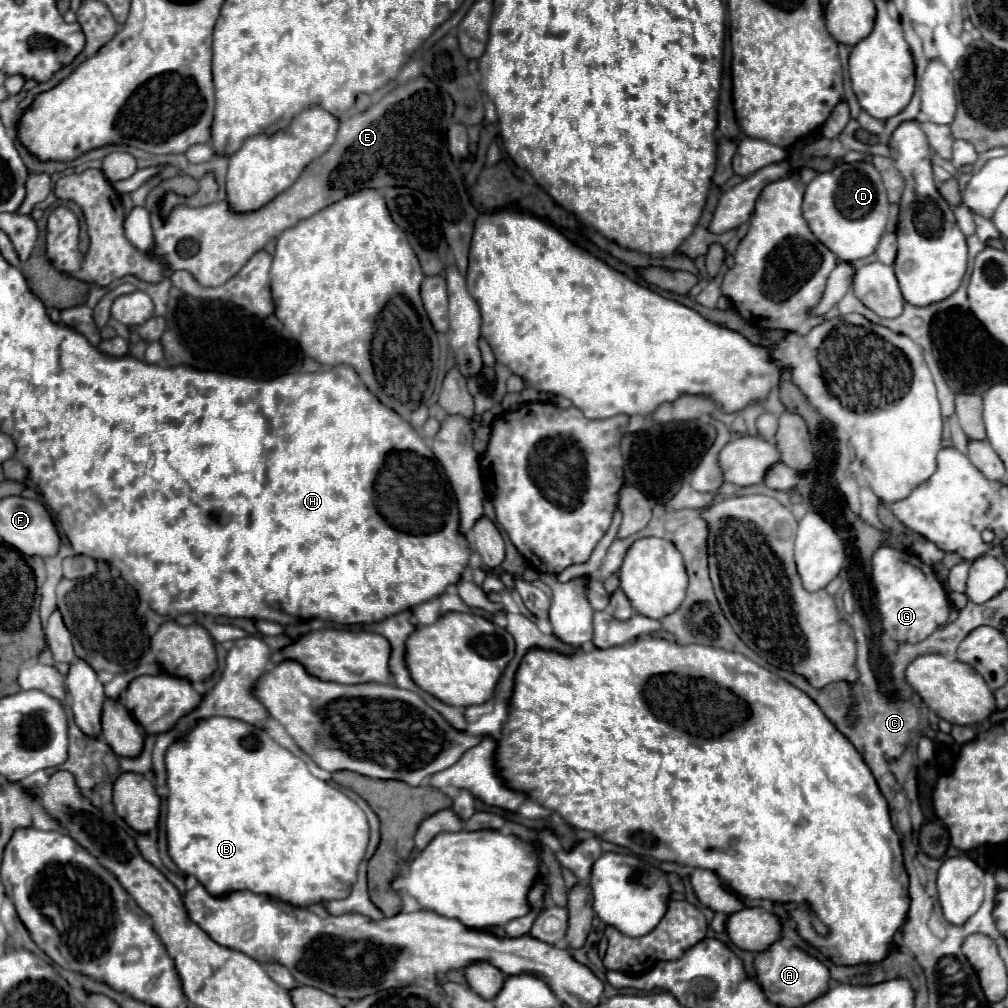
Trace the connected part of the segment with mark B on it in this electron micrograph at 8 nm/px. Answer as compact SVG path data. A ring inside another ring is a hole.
M208 717L200 719L190 731L186 731L182 737L178 737L166 751L166 785L168 785L168 817L166 817L166 833L168 833L168 853L172 861L178 865L180 871L194 875L212 895L224 895L230 891L252 891L276 897L280 901L308 907L318 901L332 901L332 899L344 899L350 893L350 887L356 883L358 863L364 857L366 845L368 845L368 821L364 811L346 797L340 789L332 787L330 783L316 779L306 763L300 757L294 757L290 751L282 749L274 739L266 735L266 731L248 725L238 719L228 717Z

